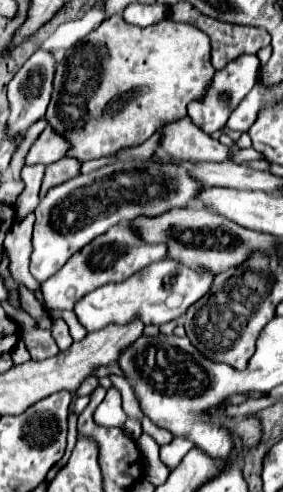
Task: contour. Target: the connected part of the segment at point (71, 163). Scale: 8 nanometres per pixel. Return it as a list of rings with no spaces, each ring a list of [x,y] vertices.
[[[61,158],[59,162],[55,164],[49,164],[47,170],[45,170],[45,178],[43,178],[43,186],[41,186],[41,196],[47,194],[49,188],[53,186],[59,186],[75,176],[79,176],[81,172],[81,164],[83,162],[77,162],[77,158]]]

